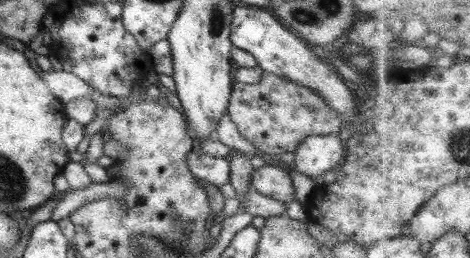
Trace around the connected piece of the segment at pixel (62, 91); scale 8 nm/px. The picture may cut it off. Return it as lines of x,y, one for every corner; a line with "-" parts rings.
50,69
48,72
41,72
41,80
45,88
60,100
63,106
76,98
90,98
90,91
97,91
91,88
85,81
79,80
77,76
66,71
55,72

